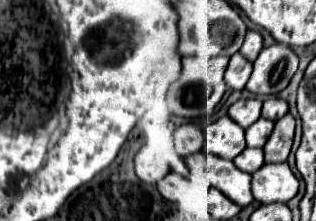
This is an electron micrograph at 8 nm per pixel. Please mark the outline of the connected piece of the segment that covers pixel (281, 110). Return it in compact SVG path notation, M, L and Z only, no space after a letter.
M267 98L265 102L263 102L263 118L267 118L267 120L279 120L279 118L283 118L287 114L287 102L285 100L281 100L281 98Z

